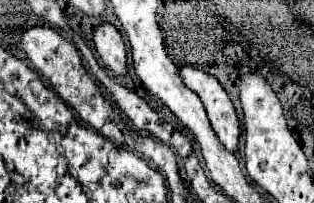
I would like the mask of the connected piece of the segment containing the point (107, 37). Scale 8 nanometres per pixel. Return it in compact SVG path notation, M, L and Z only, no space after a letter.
M101 22L95 28L93 42L105 68L111 70L115 76L127 76L127 48L121 32L113 24Z

